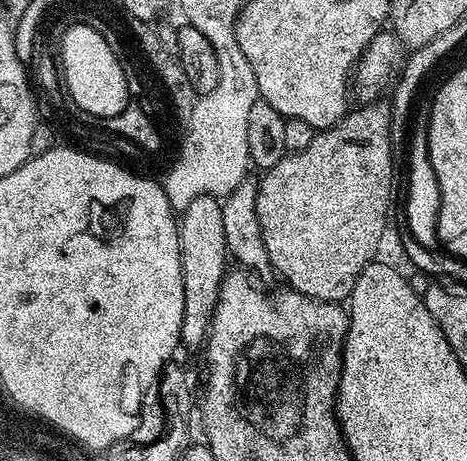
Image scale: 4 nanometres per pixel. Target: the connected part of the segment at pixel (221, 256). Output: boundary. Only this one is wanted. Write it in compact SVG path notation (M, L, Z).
M216 197L195 198L177 220L179 225L179 253L183 267L183 325L181 340L195 348L204 343L211 330L211 319L217 306L223 278L229 271L229 257L225 246L225 225L221 222L222 203Z

